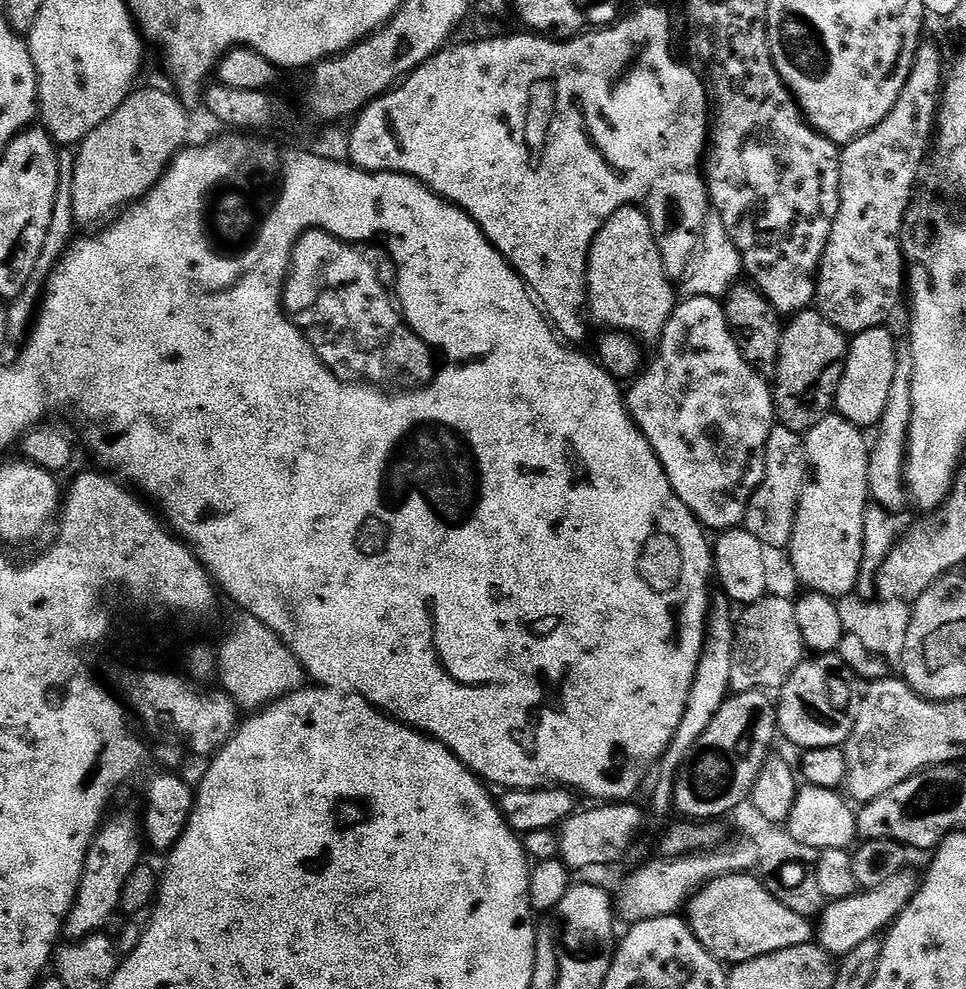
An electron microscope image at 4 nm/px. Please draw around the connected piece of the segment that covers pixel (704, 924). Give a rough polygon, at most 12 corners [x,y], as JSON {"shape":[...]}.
{"shape":[[739,872],[686,905],[728,966],[811,944],[813,921]]}

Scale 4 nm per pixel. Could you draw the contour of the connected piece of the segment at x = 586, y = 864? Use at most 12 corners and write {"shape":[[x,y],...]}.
{"shape":[[636,802],[577,810],[559,825],[559,859],[600,868],[632,848]]}

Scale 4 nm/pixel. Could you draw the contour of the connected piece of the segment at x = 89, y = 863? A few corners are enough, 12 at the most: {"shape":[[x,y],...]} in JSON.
{"shape":[[107,817],[88,848],[69,941],[95,936],[121,911],[141,867],[142,824]]}

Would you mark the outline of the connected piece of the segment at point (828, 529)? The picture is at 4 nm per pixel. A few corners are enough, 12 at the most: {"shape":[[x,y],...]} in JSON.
{"shape":[[839,414],[804,436],[786,555],[809,592],[856,592],[869,441]]}

